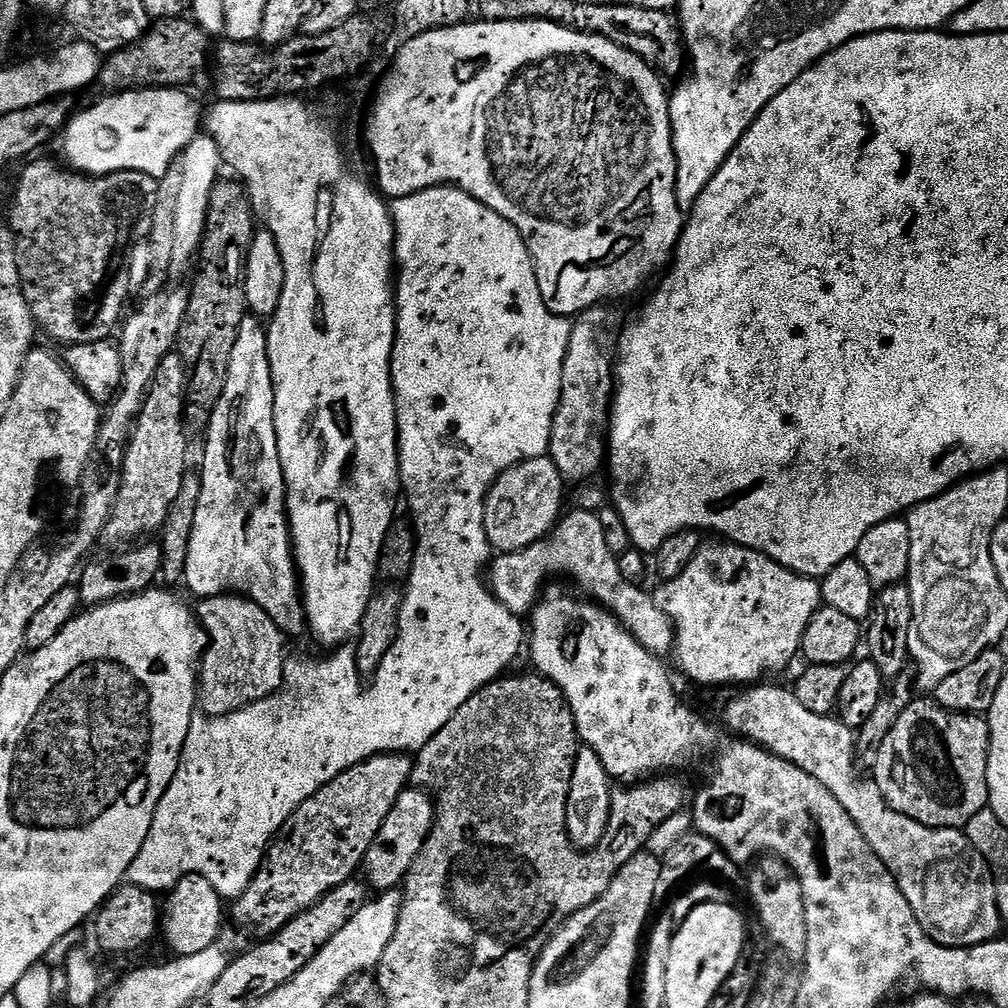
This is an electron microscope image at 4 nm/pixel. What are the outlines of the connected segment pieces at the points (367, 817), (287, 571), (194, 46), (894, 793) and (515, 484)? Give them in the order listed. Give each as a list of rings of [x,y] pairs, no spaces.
[[[385,754],[382,756],[372,756],[368,760],[364,760],[361,764],[355,764],[353,768],[348,768],[341,776],[331,780],[325,788],[319,788],[312,797],[306,802],[302,802],[302,806],[298,806],[298,810],[284,823],[283,828],[276,834],[275,840],[268,845],[268,850],[264,854],[264,861],[260,863],[259,870],[254,874],[254,878],[248,884],[248,888],[243,892],[237,900],[231,905],[232,916],[240,924],[249,924],[256,932],[264,932],[260,934],[275,934],[279,932],[282,926],[286,926],[286,922],[290,922],[298,914],[302,914],[310,906],[325,896],[330,890],[334,890],[338,886],[342,886],[346,881],[353,879],[357,875],[356,871],[361,871],[364,859],[368,857],[370,846],[374,842],[374,838],[378,838],[378,830],[382,830],[382,826],[386,822],[386,818],[390,814],[390,810],[394,810],[394,802],[398,802],[398,798],[409,787],[412,779],[413,757],[408,754]]]
[[[249,314],[244,318],[238,342],[234,342],[234,354],[230,354],[230,370],[224,392],[212,409],[210,419],[204,468],[200,472],[201,498],[198,499],[193,533],[190,534],[183,583],[188,584],[196,598],[225,594],[247,596],[262,606],[270,618],[274,618],[285,637],[292,638],[305,631],[306,617],[292,533],[288,527],[288,488],[284,485],[278,434],[274,426],[274,386],[268,357],[268,334],[265,325],[255,315]]]
[[[191,19],[162,20],[134,44],[111,53],[100,65],[99,86],[108,94],[127,92],[145,86],[163,86],[176,90],[188,86],[192,79],[208,64],[208,33],[200,29]]]
[[[916,698],[882,742],[874,779],[888,805],[898,810],[898,814],[906,814],[906,818],[914,818],[914,822],[927,828],[964,830],[967,829],[970,818],[974,818],[974,814],[988,808],[989,746],[988,722],[983,715],[950,712],[937,704],[935,699]]]
[[[551,455],[524,460],[503,472],[484,499],[486,534],[493,549],[500,554],[521,552],[523,548],[529,548],[531,544],[545,539],[560,523],[565,511],[564,488],[566,481]]]

